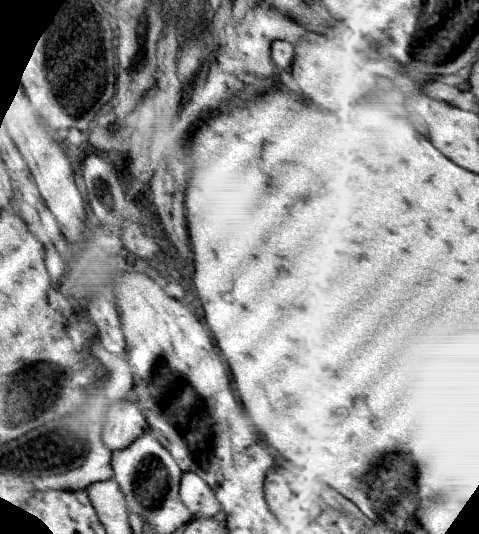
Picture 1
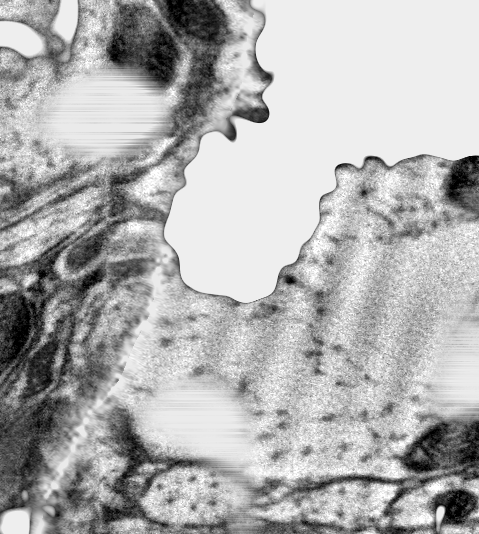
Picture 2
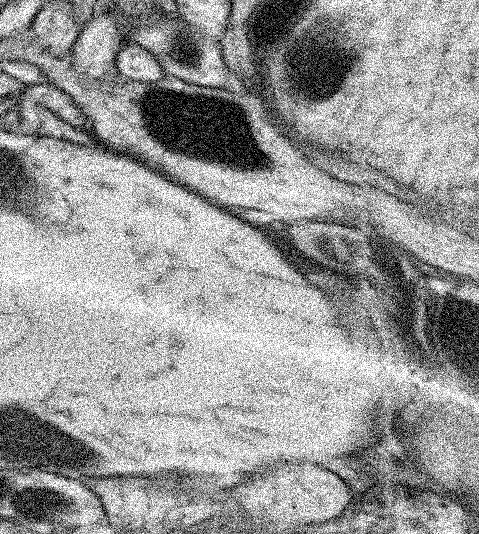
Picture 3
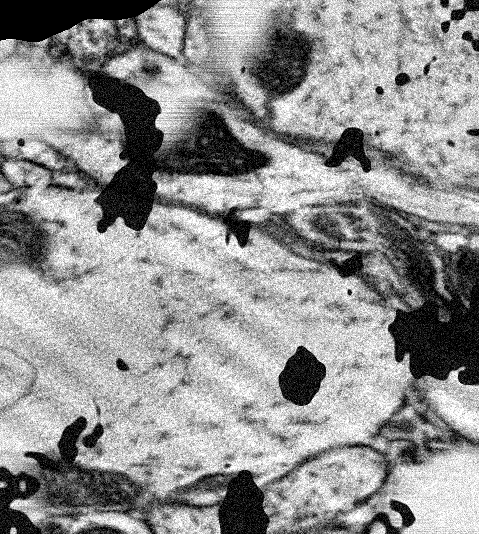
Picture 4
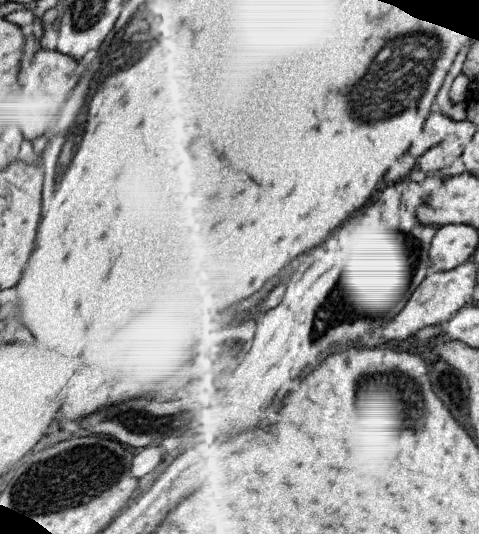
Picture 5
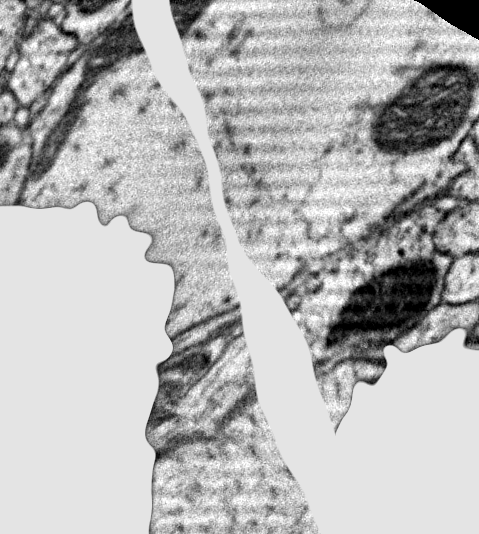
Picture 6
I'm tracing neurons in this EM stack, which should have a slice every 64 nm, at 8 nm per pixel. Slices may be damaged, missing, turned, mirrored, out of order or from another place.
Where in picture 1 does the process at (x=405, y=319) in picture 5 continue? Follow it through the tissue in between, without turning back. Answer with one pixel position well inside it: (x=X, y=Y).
(x=147, y=474)

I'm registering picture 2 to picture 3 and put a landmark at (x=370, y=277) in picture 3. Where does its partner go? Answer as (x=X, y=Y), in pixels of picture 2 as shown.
(x=99, y=272)

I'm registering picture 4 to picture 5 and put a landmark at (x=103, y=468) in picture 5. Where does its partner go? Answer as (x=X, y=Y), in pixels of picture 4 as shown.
(x=476, y=274)

